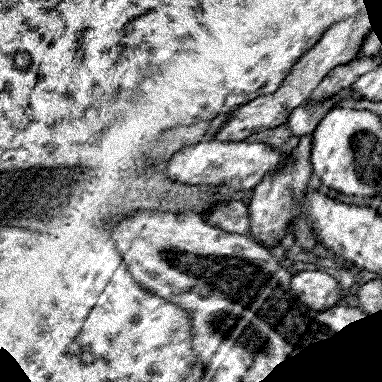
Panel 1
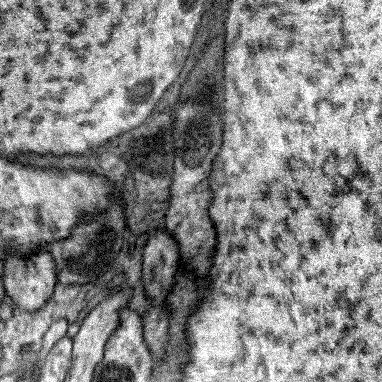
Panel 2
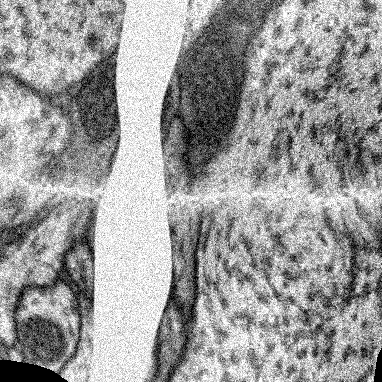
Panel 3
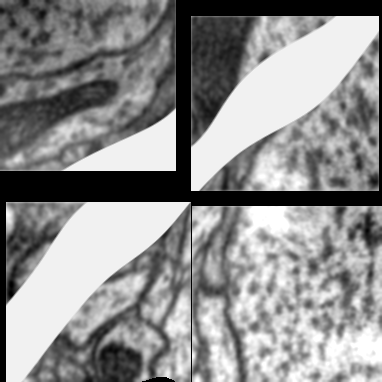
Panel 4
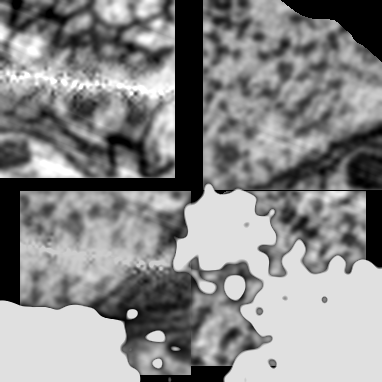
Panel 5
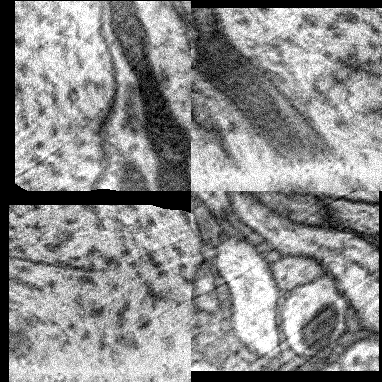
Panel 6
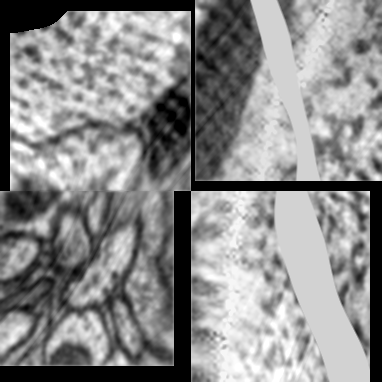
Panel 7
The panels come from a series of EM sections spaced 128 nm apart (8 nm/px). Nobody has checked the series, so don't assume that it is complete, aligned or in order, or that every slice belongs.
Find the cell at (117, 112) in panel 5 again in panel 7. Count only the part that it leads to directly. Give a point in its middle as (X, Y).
(71, 243)

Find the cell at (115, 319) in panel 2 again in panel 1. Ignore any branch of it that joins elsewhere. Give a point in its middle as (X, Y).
(242, 164)

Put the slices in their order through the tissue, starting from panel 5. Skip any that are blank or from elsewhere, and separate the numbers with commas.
5, 2, 3, 7, 1, 4, 6

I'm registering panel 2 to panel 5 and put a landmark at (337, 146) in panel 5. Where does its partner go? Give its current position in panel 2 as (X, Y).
(157, 363)

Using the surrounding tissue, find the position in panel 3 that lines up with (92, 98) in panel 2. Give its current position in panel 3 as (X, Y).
(52, 38)

